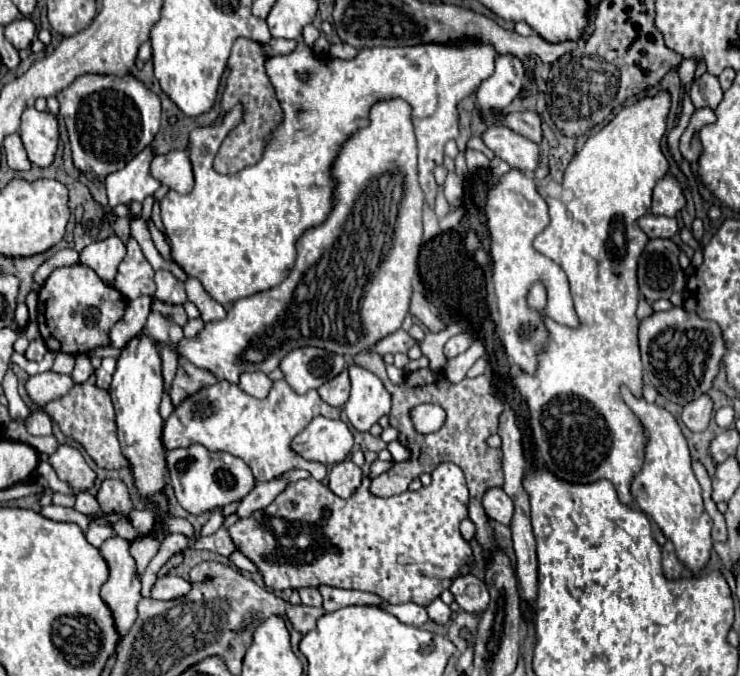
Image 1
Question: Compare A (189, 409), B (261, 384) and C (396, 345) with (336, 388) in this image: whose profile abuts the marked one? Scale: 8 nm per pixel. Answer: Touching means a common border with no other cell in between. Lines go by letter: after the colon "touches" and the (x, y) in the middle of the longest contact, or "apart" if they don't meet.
A: touches (327, 402)
B: apart
C: apart

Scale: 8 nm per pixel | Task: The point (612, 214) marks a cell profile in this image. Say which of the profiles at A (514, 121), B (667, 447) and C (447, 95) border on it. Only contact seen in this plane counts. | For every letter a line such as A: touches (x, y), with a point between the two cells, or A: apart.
A: apart
B: touches (642, 425)
C: apart

